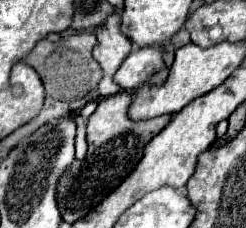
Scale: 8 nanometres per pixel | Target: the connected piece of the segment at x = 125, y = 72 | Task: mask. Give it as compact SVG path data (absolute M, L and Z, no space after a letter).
M143 47L133 51L117 69L117 73L113 75L113 81L123 91L137 89L155 71L163 67L163 51L167 51L167 47Z

